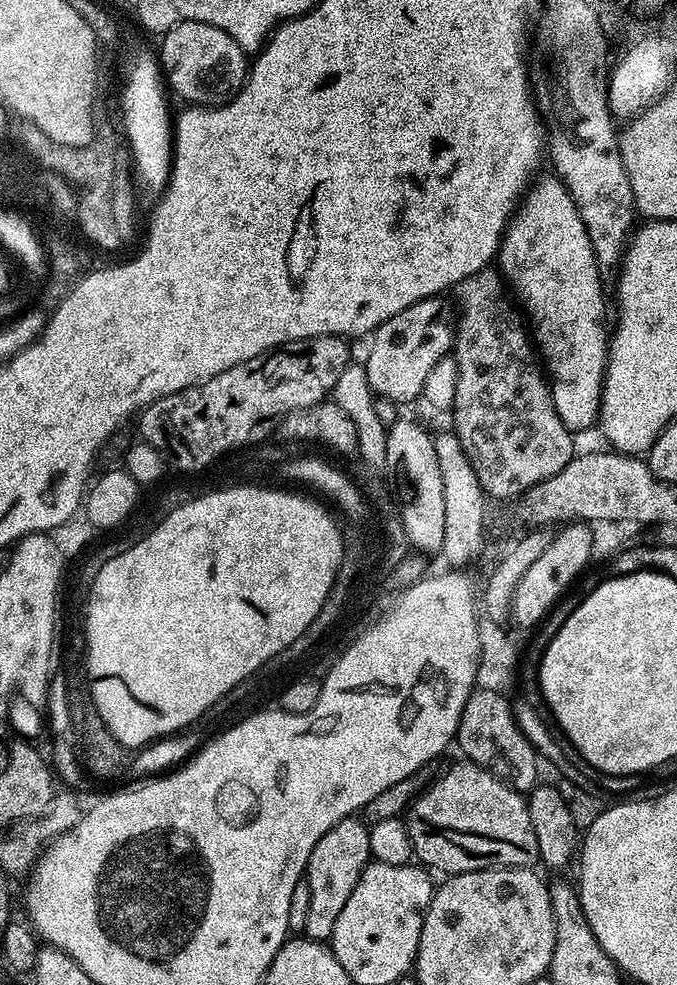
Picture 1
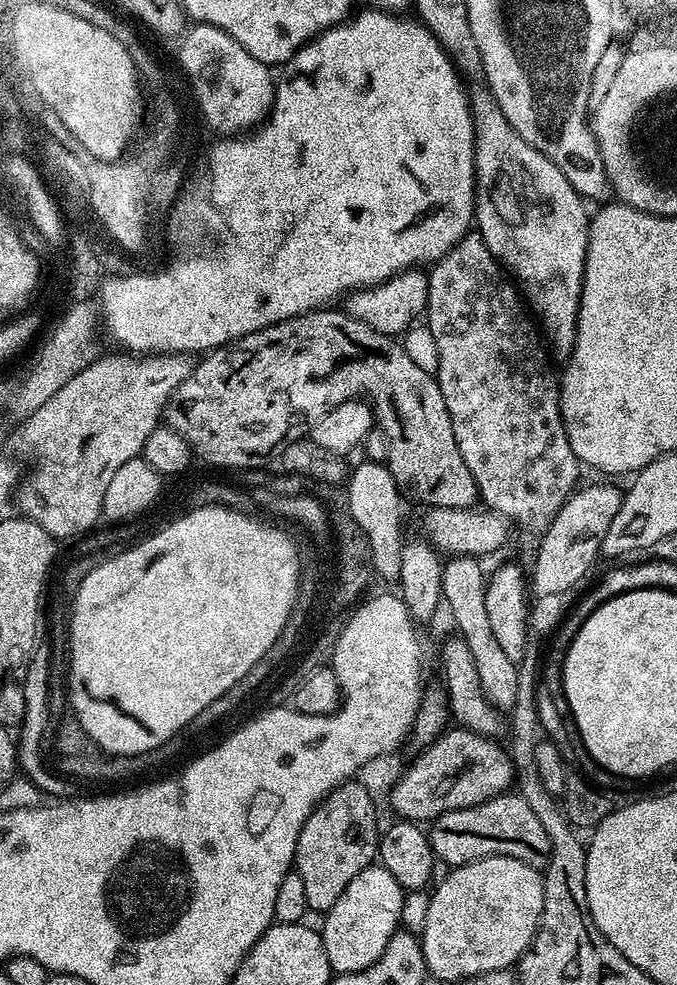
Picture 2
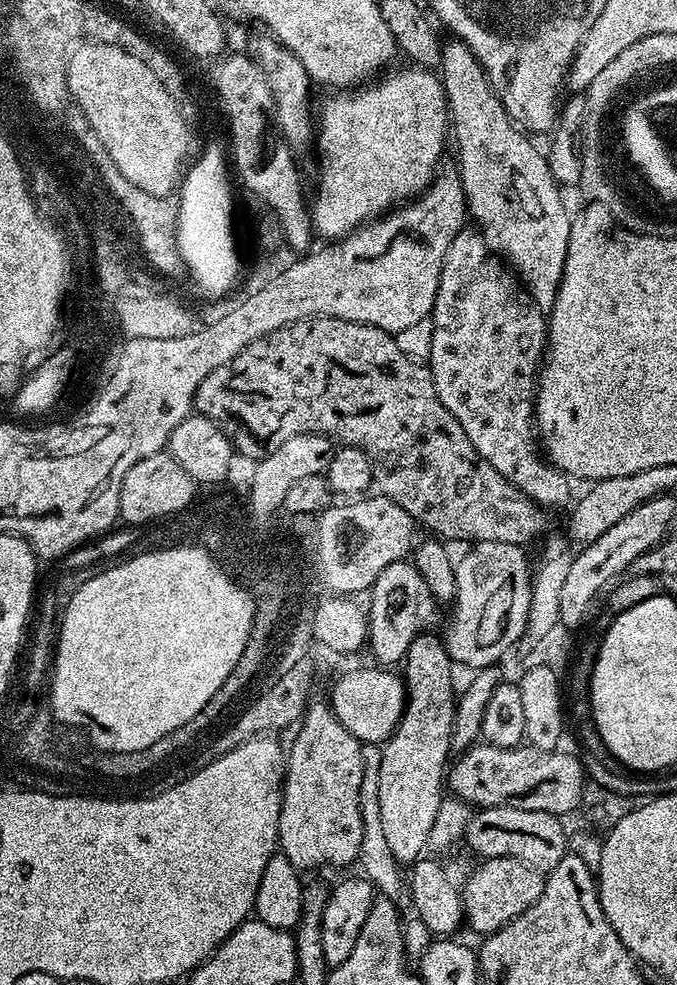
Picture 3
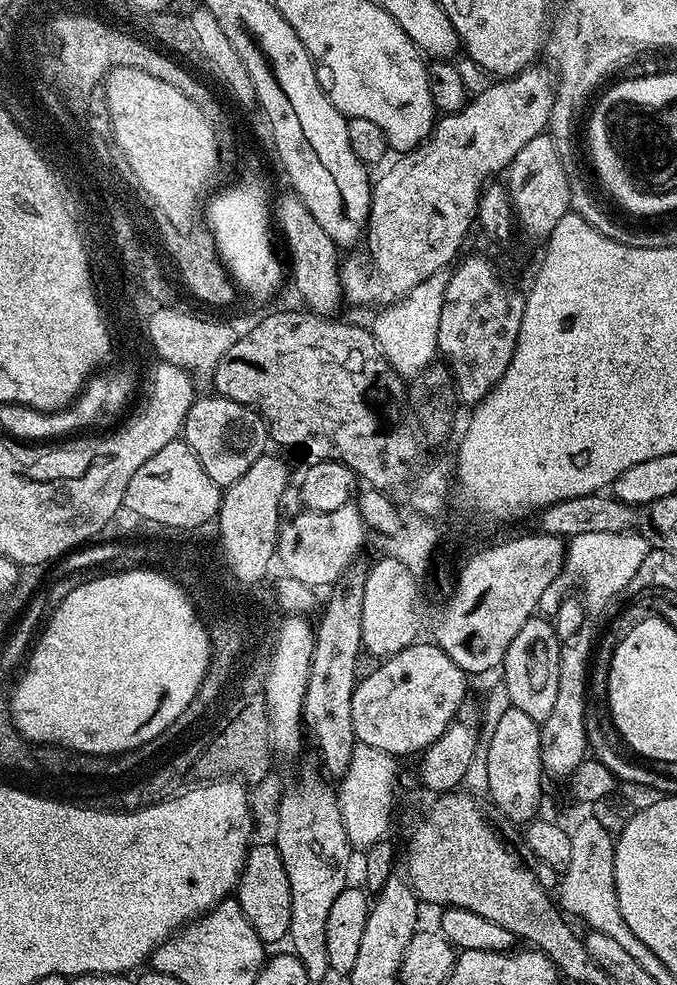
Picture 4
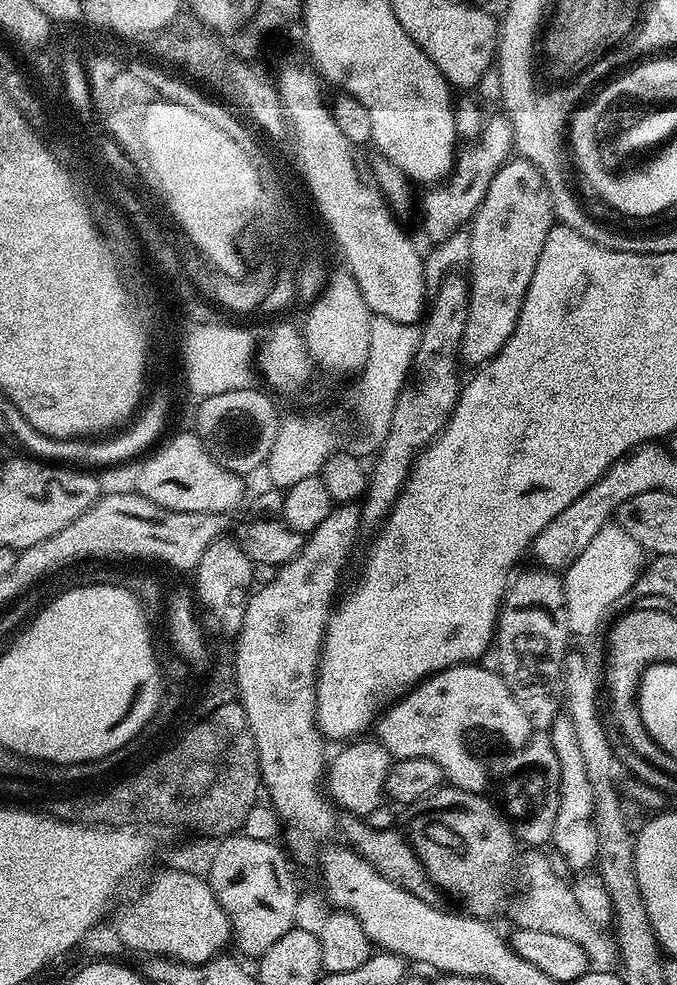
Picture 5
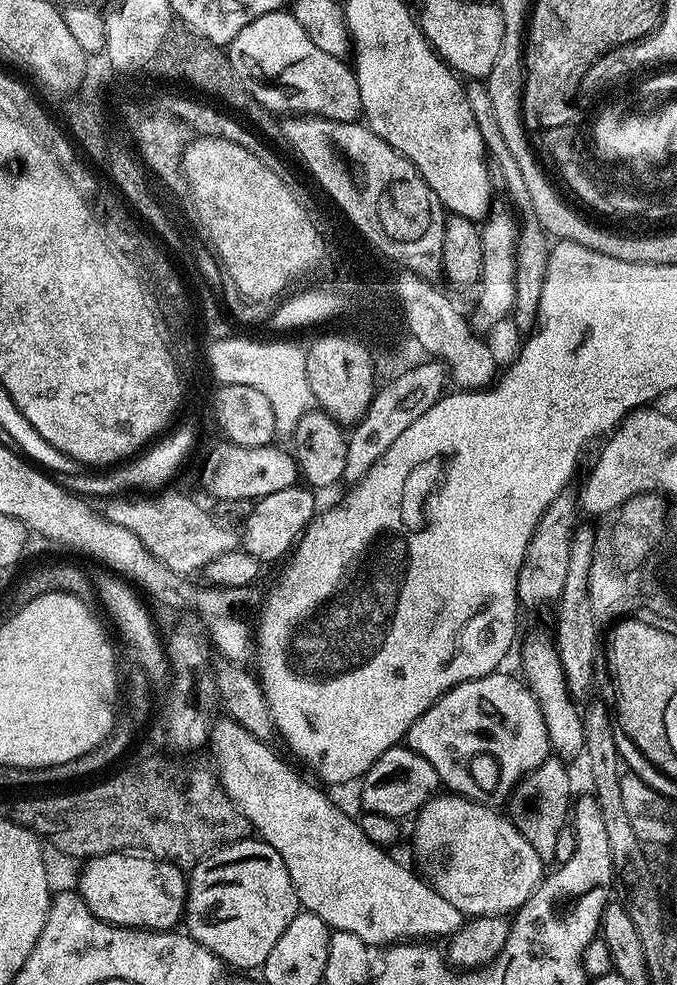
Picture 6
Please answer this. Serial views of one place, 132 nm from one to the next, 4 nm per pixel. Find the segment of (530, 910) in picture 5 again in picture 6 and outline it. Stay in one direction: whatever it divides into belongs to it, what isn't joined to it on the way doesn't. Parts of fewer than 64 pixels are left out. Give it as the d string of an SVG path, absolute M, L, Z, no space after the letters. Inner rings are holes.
M437 794L420 807L414 817L416 829L412 832L412 844L416 847L416 860L428 867L427 879L450 906L463 912L465 917L508 916L514 914L532 897L546 875L545 861L526 842L515 824L503 811L476 800L468 800L455 794Z

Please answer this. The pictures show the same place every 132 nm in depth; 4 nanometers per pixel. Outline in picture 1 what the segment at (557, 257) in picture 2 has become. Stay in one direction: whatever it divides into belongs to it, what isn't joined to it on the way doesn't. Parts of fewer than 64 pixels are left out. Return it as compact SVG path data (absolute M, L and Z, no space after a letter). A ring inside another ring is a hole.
M549 174L537 184L535 181L524 193L504 229L498 253L498 268L511 291L520 295L519 303L531 325L533 322L536 328L535 332L533 326L534 340L549 377L558 416L573 432L591 425L593 427L599 419L600 392L607 364L608 328L604 326L604 288L600 285L602 269L596 262L590 234L586 234L586 226L582 226L578 206L574 206L574 198L570 198L563 180Z

